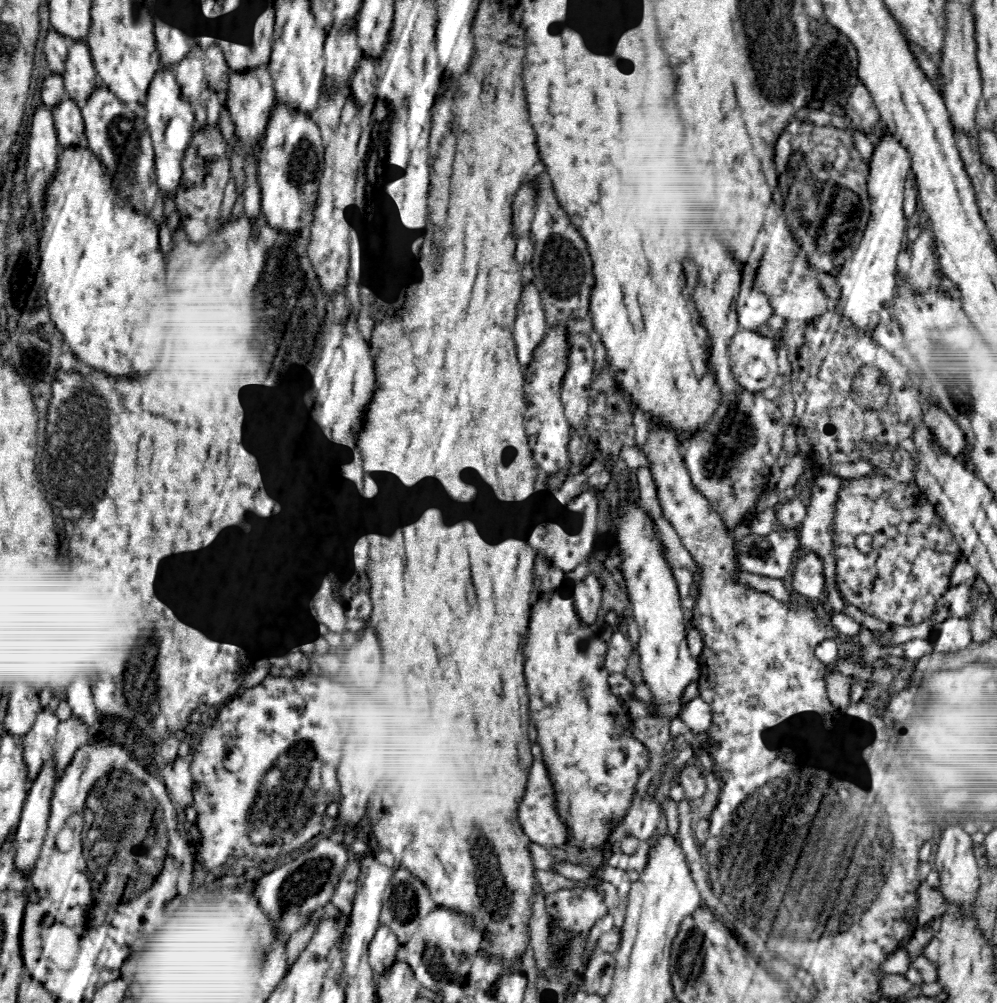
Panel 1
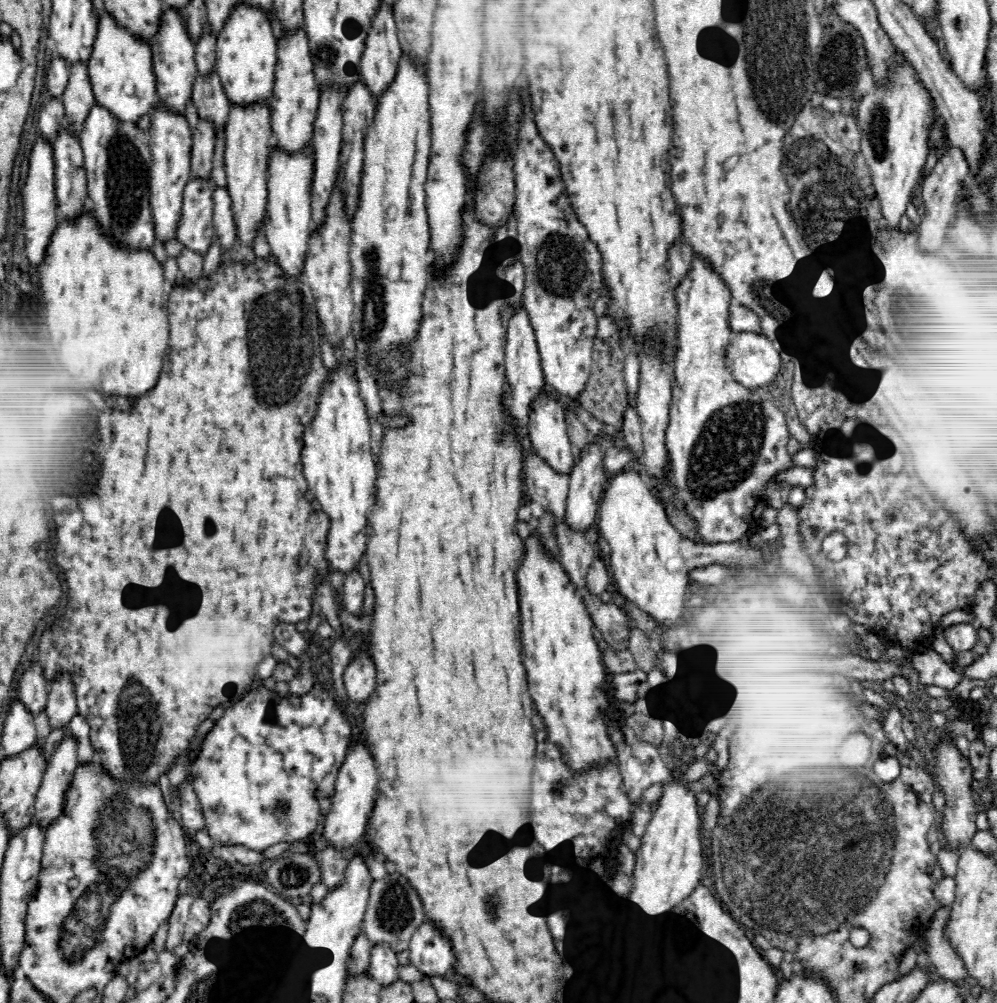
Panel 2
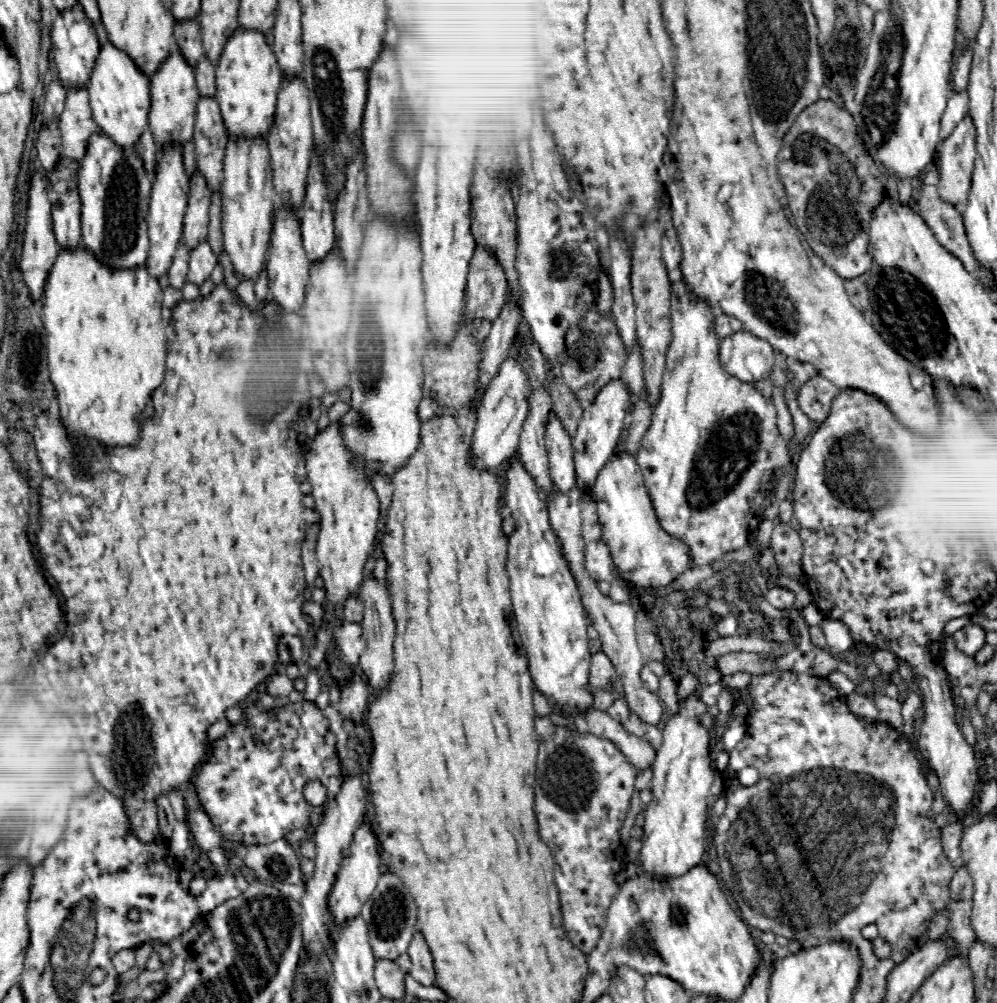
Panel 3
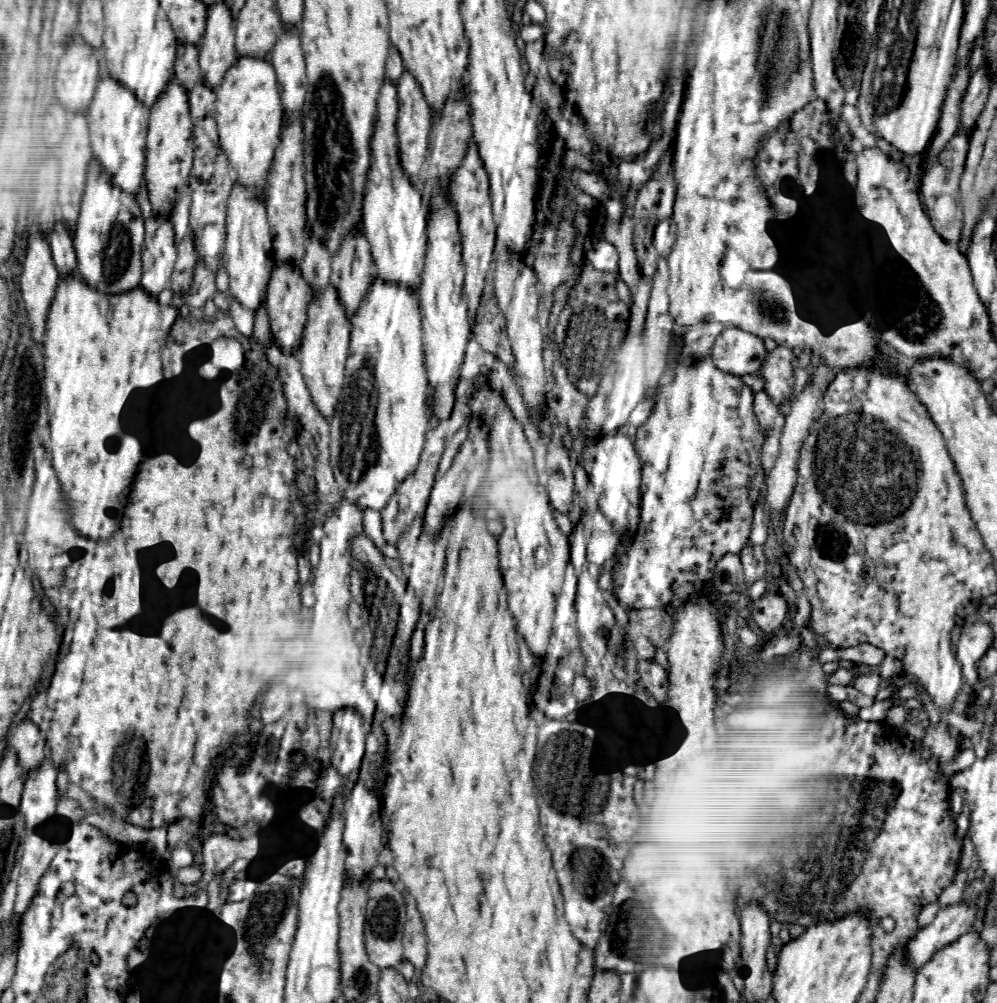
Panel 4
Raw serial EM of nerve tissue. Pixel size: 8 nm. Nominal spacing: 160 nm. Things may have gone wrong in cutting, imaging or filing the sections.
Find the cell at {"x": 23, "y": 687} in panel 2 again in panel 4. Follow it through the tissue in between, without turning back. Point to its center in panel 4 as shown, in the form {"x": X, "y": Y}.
{"x": 27, "y": 739}

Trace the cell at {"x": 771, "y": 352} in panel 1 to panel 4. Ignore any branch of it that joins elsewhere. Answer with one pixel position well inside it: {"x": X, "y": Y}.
{"x": 737, "y": 353}

